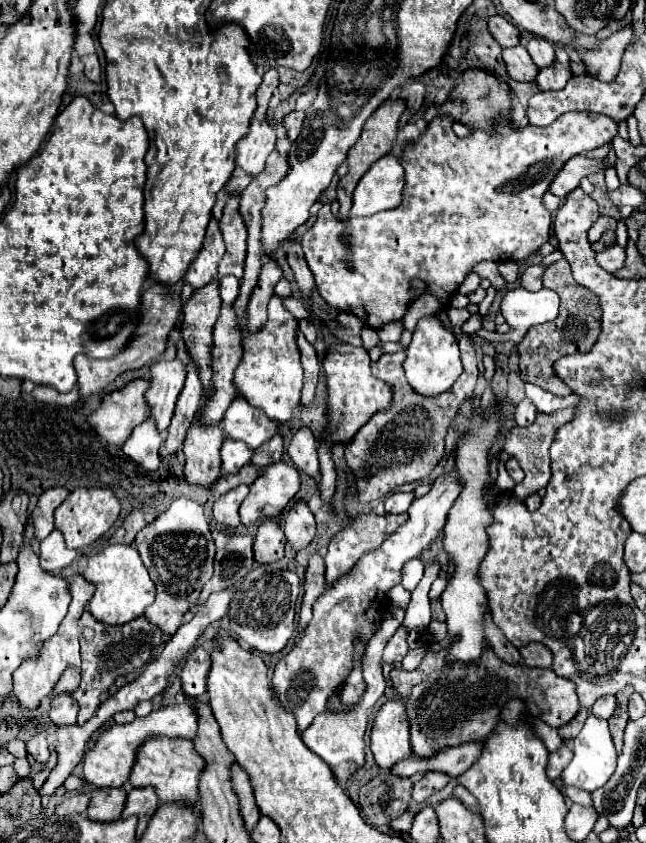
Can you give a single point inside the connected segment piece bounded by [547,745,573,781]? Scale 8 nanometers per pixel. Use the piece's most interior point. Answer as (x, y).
(558, 761)

